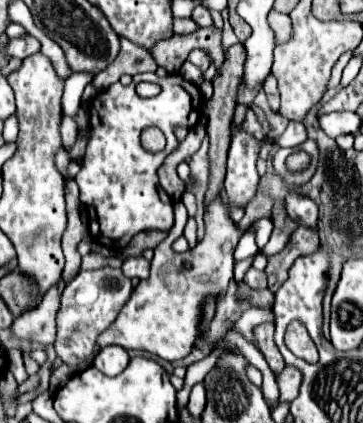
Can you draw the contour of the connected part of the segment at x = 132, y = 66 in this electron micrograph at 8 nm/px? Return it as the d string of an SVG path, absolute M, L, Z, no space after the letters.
M120 38L120 42L122 42L122 50L116 56L116 60L106 70L96 74L92 80L94 88L98 88L98 92L102 92L108 86L112 86L114 82L118 82L122 74L134 76L138 72L156 72L156 68L158 68L158 64L154 62L154 58L150 56L148 50L132 44L126 38Z

